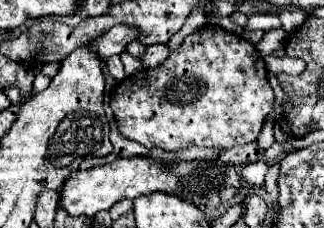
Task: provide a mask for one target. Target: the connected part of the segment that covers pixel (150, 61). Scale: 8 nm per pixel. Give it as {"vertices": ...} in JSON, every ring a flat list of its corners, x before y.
{"vertices":[[152,44,146,48,146,56,142,56,144,68,156,68,170,56,170,48,166,44]]}

